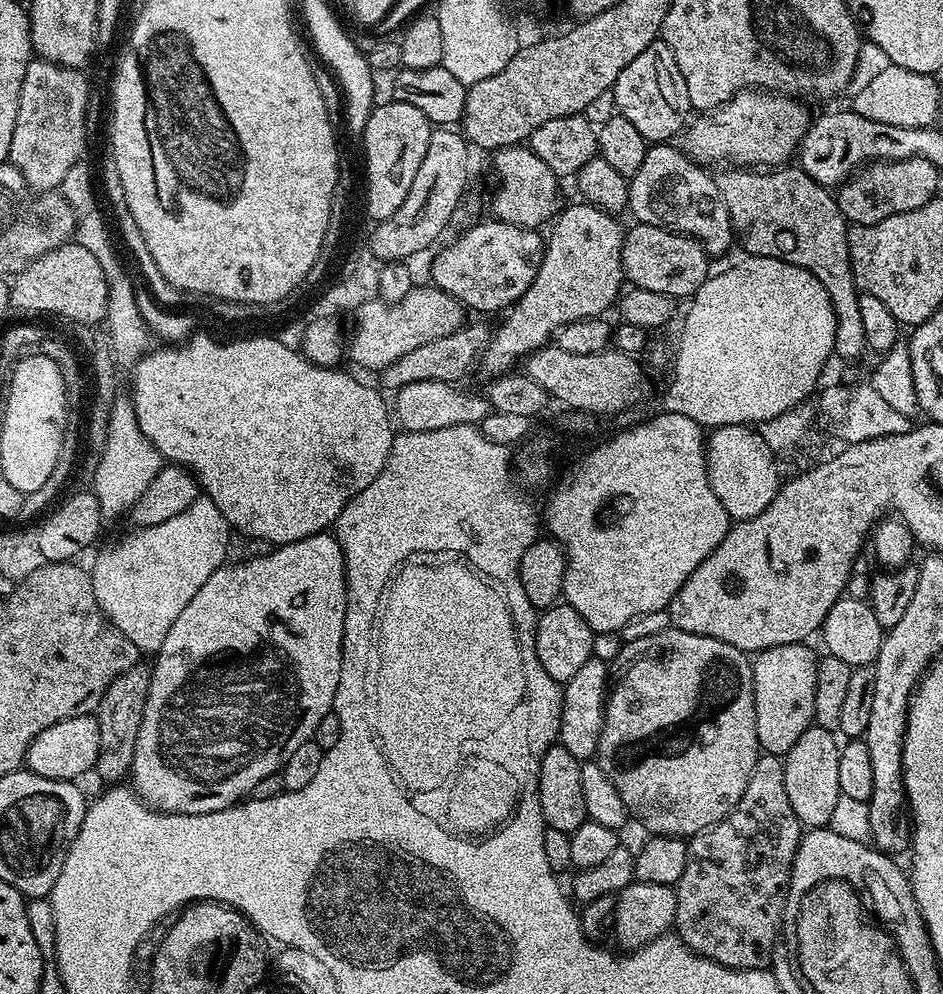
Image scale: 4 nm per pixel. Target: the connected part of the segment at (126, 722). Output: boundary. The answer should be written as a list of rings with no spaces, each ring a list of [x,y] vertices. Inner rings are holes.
[[[141,662],[130,666],[110,682],[110,686],[103,695],[102,702],[96,711],[99,722],[99,758],[96,759],[95,775],[106,782],[115,785],[123,775],[131,769],[134,746],[137,744],[138,730],[141,729],[142,718],[145,714],[146,696],[150,690],[152,669],[147,663]]]

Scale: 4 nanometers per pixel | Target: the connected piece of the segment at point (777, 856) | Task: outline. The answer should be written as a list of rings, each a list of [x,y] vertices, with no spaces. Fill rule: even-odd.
[[[753,774],[742,798],[726,818],[687,841],[686,870],[674,885],[676,890],[675,935],[689,950],[727,968],[769,967],[772,943],[782,932],[784,903],[792,877],[792,863],[800,845],[802,825],[782,786],[767,788],[760,774]]]

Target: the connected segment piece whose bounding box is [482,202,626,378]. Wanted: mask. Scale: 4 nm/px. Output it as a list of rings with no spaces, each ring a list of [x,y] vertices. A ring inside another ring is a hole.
[[[585,202],[577,203],[568,209],[565,207],[555,217],[552,233],[546,236],[540,269],[534,282],[530,282],[530,290],[512,305],[503,317],[505,320],[491,333],[482,357],[485,374],[492,376],[488,378],[511,373],[519,360],[521,363],[530,353],[545,347],[570,322],[603,317],[604,311],[617,303],[626,284],[620,253],[625,229],[620,228],[613,213]]]

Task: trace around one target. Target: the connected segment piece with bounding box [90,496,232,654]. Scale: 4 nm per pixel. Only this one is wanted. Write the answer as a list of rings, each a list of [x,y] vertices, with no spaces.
[[[201,496],[181,514],[168,518],[166,522],[132,532],[97,558],[90,575],[100,611],[108,622],[124,637],[129,638],[142,654],[154,654],[160,650],[170,627],[177,616],[182,614],[183,607],[194,598],[210,574],[223,567],[227,561],[226,554],[232,528],[222,517],[222,512],[214,505],[213,500]]]

